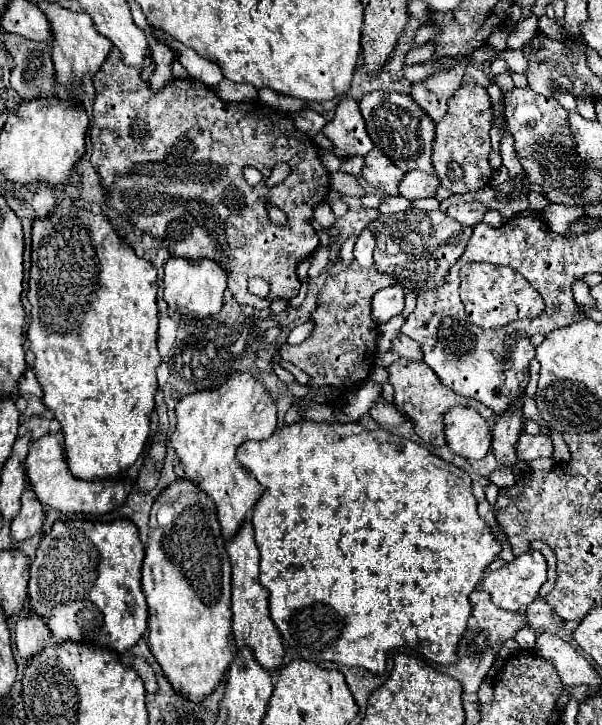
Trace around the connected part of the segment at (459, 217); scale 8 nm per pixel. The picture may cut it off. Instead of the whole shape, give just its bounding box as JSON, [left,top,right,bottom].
[447,201,487,227]

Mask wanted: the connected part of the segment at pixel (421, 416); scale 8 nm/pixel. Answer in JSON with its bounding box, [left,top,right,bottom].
[387,359,495,445]

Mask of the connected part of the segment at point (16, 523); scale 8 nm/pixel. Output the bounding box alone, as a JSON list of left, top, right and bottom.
[11,487,45,541]

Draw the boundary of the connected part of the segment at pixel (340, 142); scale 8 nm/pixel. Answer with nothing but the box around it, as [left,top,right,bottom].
[323,97,373,157]

